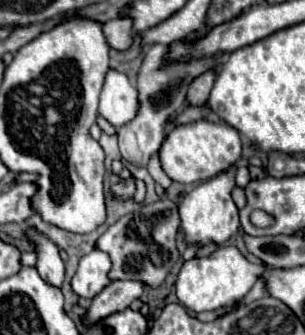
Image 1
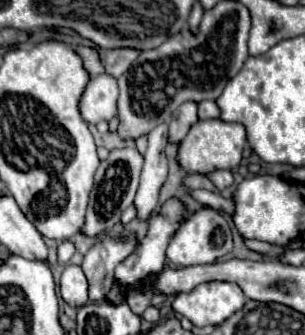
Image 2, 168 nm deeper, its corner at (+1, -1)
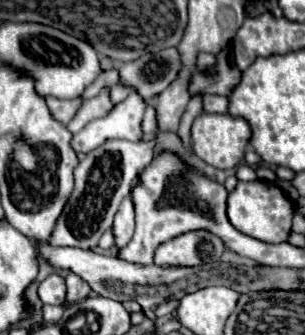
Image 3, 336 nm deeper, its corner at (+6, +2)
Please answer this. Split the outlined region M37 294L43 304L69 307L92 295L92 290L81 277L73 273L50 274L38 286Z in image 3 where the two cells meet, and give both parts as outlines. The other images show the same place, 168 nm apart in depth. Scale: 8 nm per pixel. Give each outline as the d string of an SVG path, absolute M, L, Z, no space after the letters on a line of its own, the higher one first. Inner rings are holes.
M56 272L47 276L38 286L37 294L43 304L63 305L66 284L63 274Z
M73 273L63 274L66 284L65 303L64 307L69 307L70 304L75 304L85 300L89 295L92 295L92 290L87 283L81 280L81 277Z

